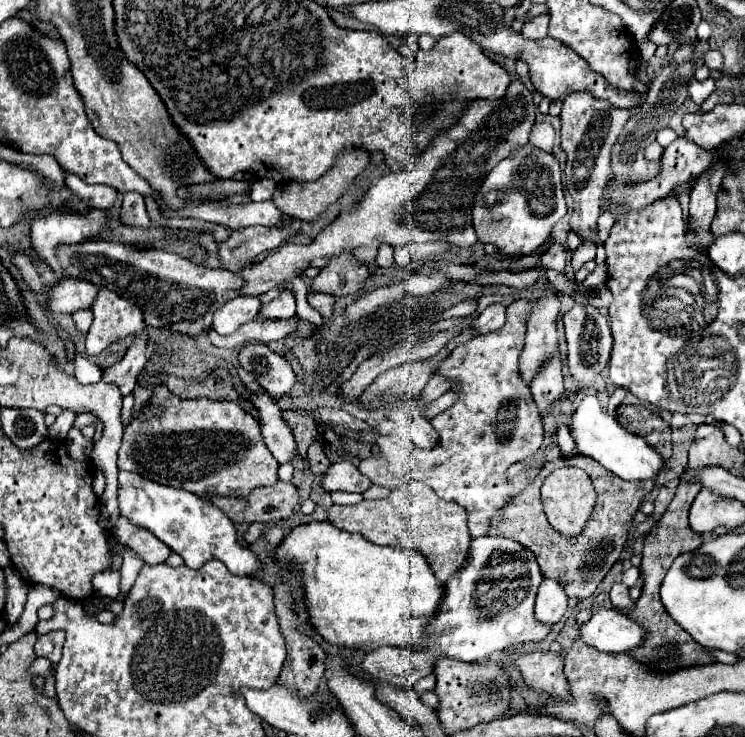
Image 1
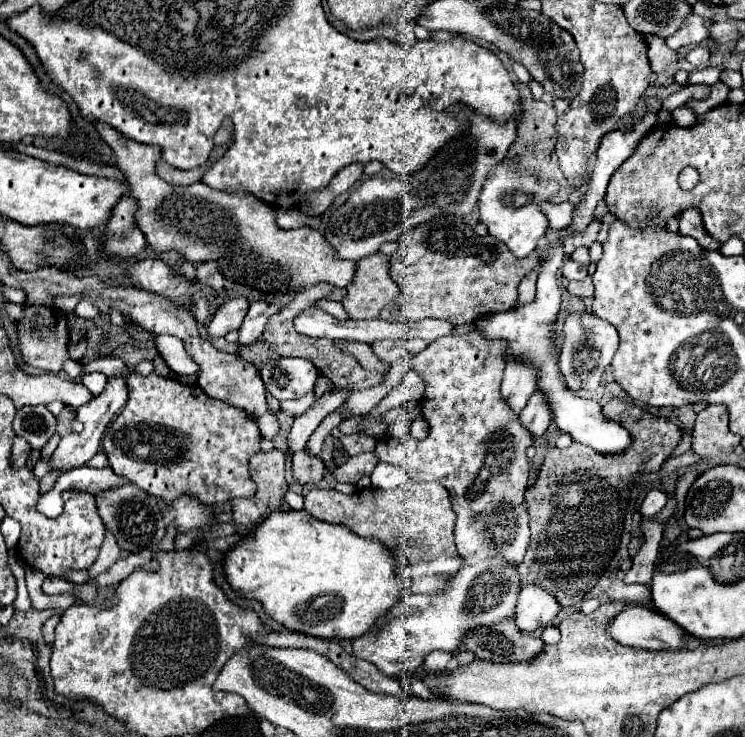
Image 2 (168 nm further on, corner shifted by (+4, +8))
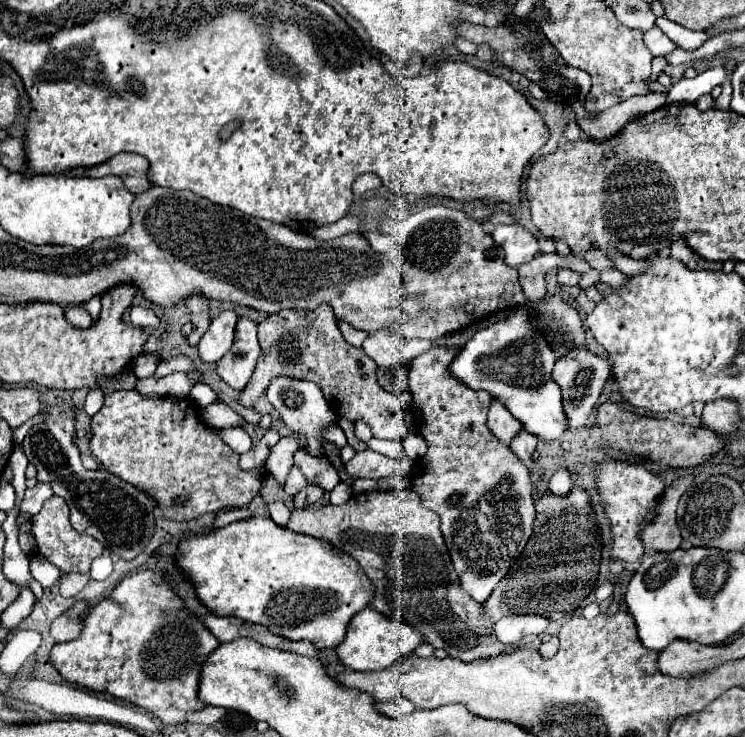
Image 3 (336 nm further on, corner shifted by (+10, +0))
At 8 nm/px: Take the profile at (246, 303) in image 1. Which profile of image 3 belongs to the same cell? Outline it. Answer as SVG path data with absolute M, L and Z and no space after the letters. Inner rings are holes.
M224 310L212 320L210 328L198 342L198 352L204 362L218 362L230 350L236 322L238 316L234 310Z

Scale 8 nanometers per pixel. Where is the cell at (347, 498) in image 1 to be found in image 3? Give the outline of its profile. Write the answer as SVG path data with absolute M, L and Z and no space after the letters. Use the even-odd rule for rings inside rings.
M340 482L332 492L330 492L330 504L344 504L352 496L352 488L346 482Z

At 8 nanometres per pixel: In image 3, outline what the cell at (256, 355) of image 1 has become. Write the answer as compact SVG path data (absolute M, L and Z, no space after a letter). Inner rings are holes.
M276 376L268 390L266 390L266 398L268 402L278 410L278 414L282 416L284 424L294 430L294 432L300 432L306 436L306 450L312 454L312 456L322 456L322 428L326 426L332 426L336 424L336 416L330 408L330 404L326 402L326 398L322 396L322 390L318 388L318 384L310 382L310 380L300 380L300 378L284 378L284 376Z

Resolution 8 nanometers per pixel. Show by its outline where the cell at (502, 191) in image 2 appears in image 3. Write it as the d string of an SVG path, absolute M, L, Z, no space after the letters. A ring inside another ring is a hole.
M496 224L492 238L496 244L500 244L504 248L504 262L512 268L518 268L524 262L530 262L536 254L538 254L538 240L536 236L526 230L520 224Z

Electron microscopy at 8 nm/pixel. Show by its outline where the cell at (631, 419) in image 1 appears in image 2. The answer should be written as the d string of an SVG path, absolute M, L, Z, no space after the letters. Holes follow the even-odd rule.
M612 398L602 408L602 412L604 416L608 416L608 420L622 424L632 434L632 446L628 446L624 454L614 454L614 456L600 454L580 442L574 442L566 450L552 448L546 454L546 460L542 464L536 484L526 490L526 504L530 512L532 536L530 536L530 546L526 550L524 562L518 566L518 574L522 578L520 586L528 586L528 584L544 586L548 592L552 592L552 596L564 608L578 604L598 584L598 580L602 578L602 574L606 572L610 560L614 558L618 550L624 514L628 508L628 502L618 502L618 494L626 492L634 484L638 472L642 472L646 464L648 466L654 466L654 462L656 466L662 464L674 452L674 448L684 436L678 424L666 418L660 418L660 416L652 416L648 410L642 410L620 398Z

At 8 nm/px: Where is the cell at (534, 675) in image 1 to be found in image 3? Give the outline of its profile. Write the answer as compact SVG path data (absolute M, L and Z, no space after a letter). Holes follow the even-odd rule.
M410 488L392 492L372 490L352 496L342 506L326 504L326 506L294 508L290 522L286 526L294 532L310 534L314 538L324 538L342 552L354 556L354 560L364 568L366 576L376 586L376 596L370 606L380 610L388 618L394 618L398 622L410 622L434 648L444 648L448 656L458 658L462 662L474 662L478 658L492 658L506 652L508 654L514 652L498 638L494 638L494 622L486 618L484 608L478 602L474 602L470 596L464 594L464 588L460 586L460 578L452 566L448 548L442 538L440 518L436 512L428 510L422 504L422 498L414 494L414 490Z

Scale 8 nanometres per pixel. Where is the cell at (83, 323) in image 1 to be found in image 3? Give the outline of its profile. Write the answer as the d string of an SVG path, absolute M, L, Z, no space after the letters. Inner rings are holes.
M68 306L64 312L66 312L66 320L76 328L90 328L94 322L90 314L84 312L80 306Z

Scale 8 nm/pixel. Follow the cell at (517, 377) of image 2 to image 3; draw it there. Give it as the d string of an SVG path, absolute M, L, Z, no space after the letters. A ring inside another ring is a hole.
M492 400L490 404L490 412L488 412L488 428L492 430L492 434L496 438L500 438L502 442L510 444L510 440L520 432L520 422L510 414L510 410L506 410L506 406L502 406L502 402Z

